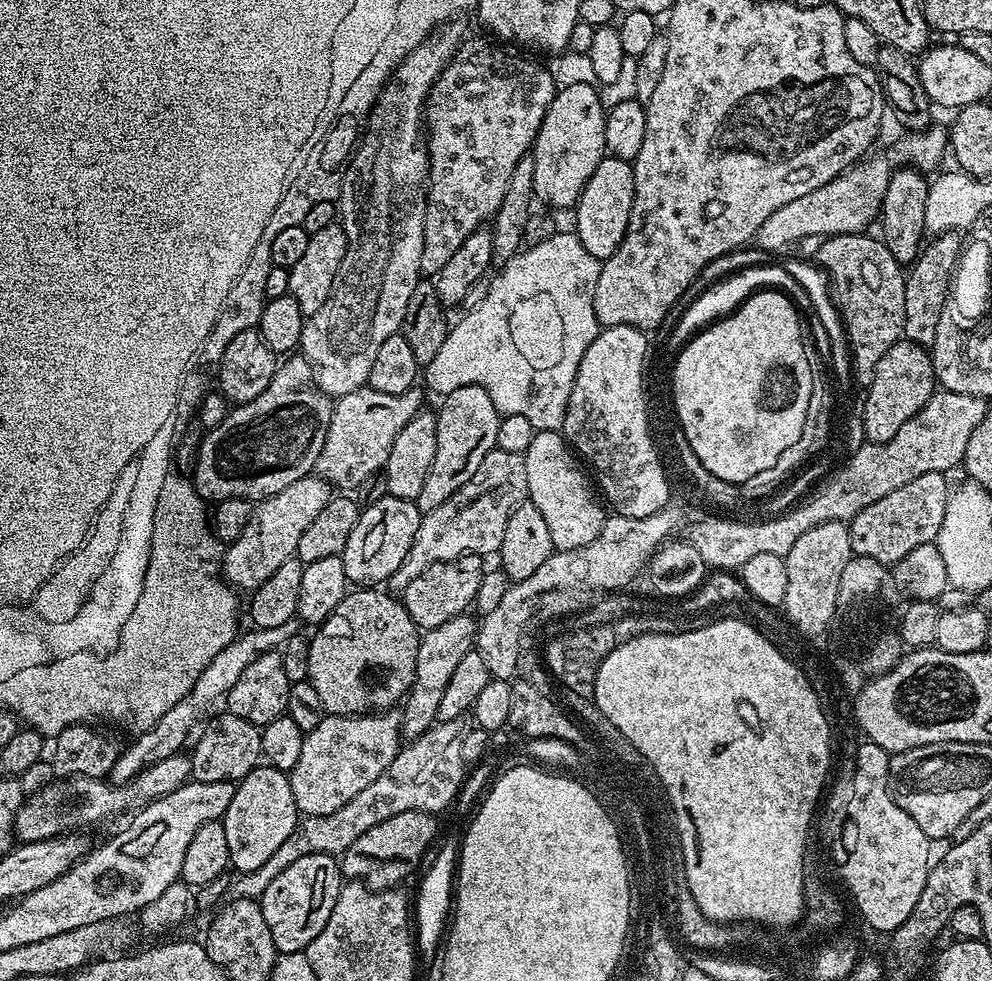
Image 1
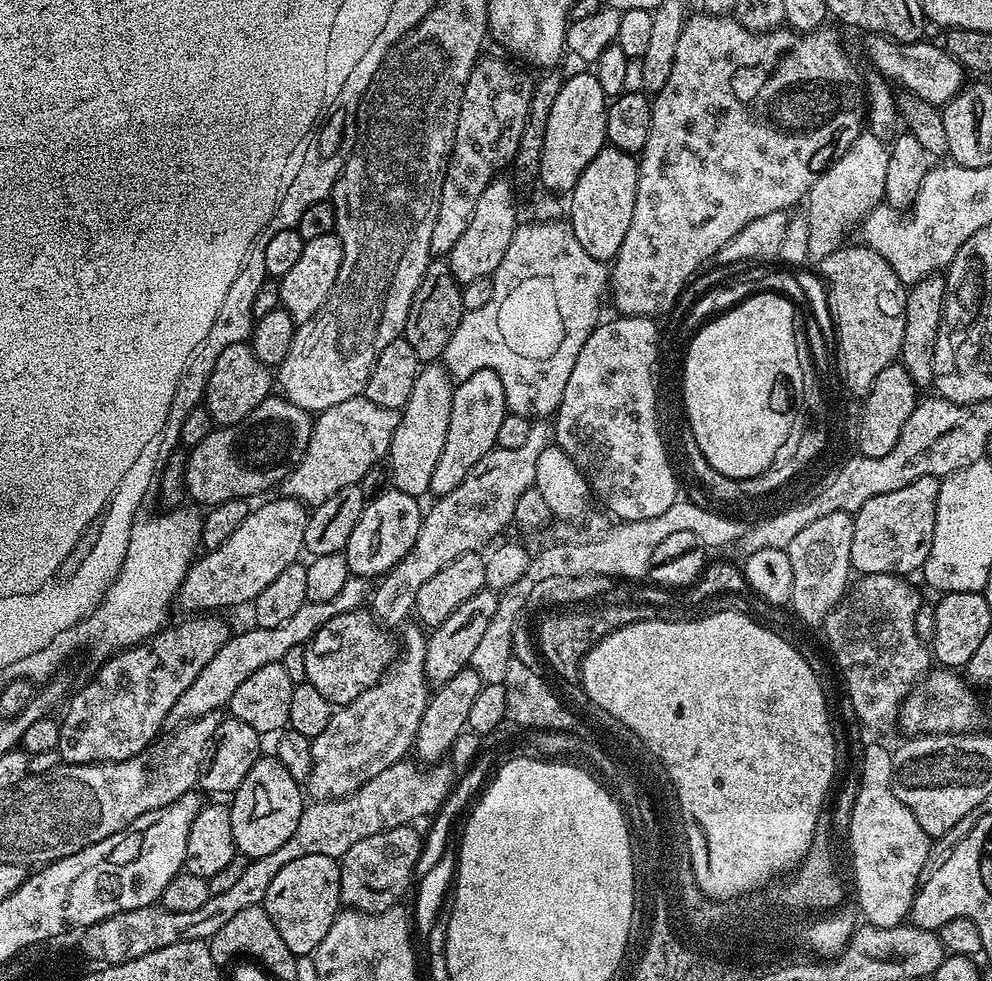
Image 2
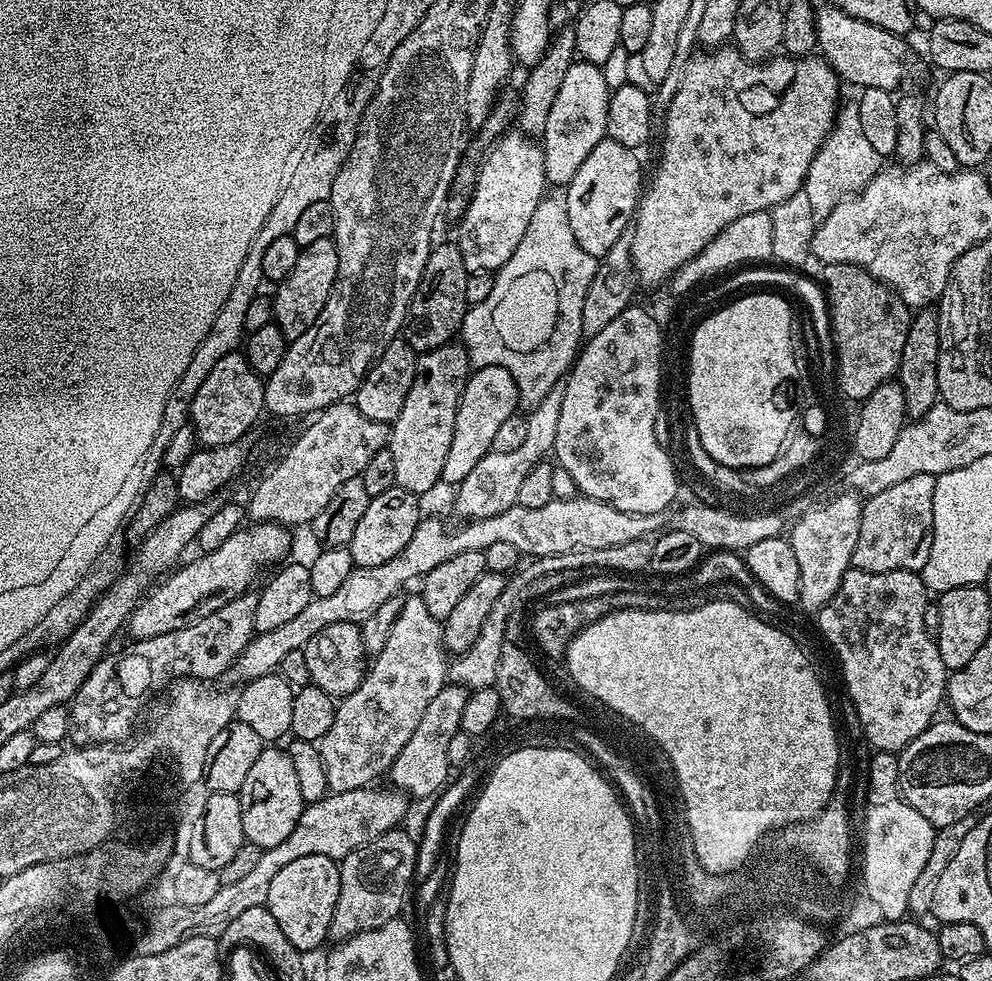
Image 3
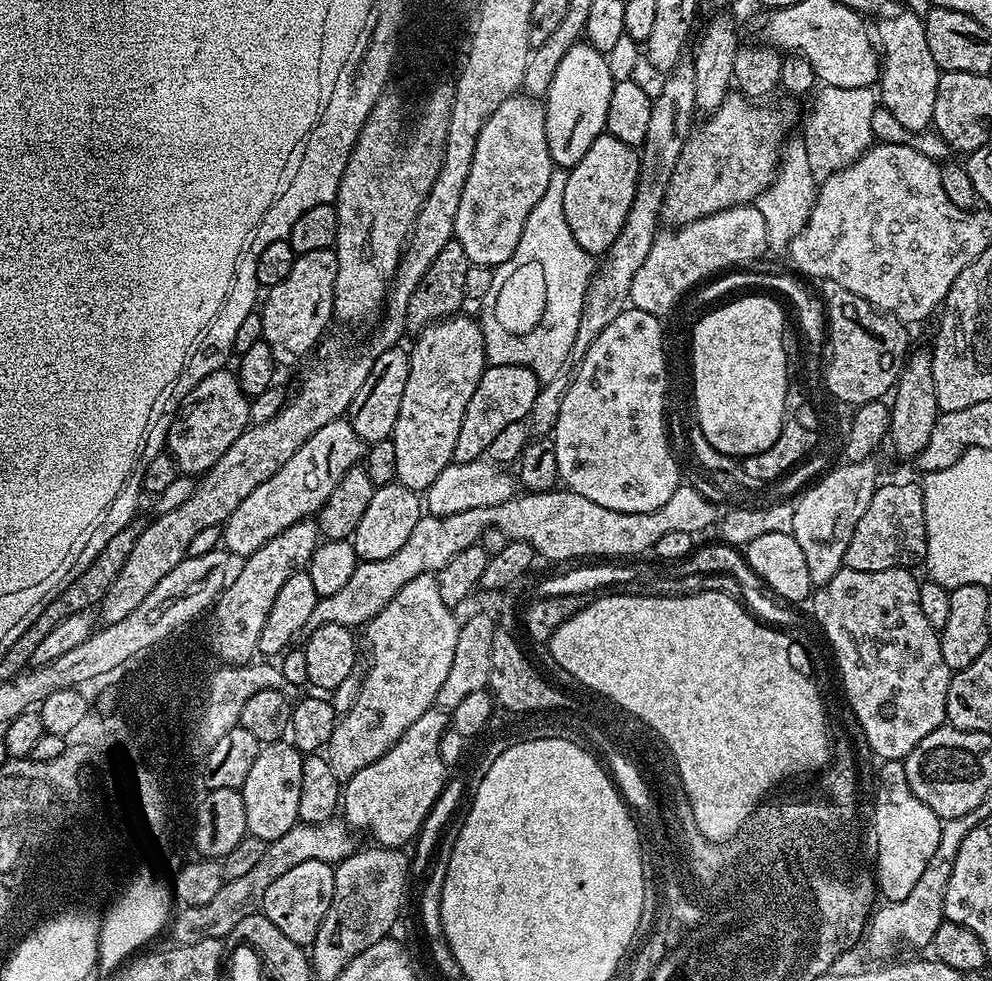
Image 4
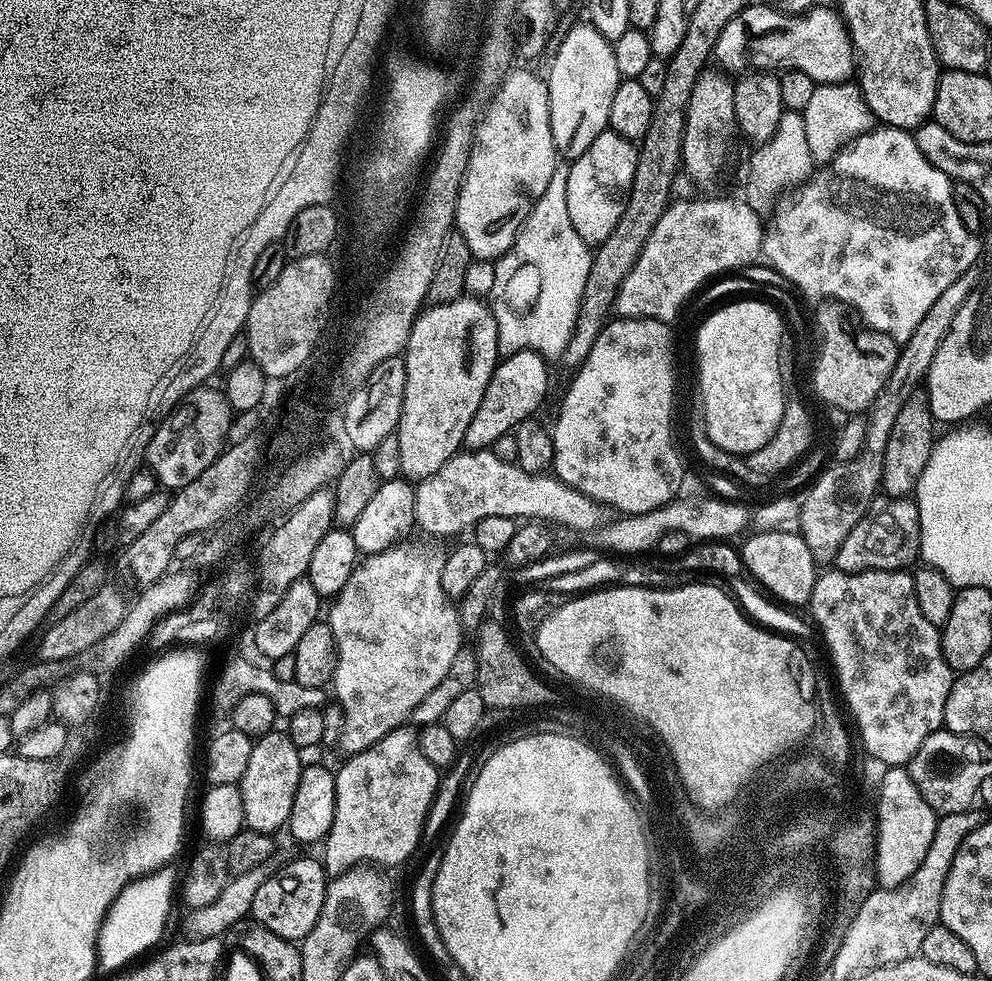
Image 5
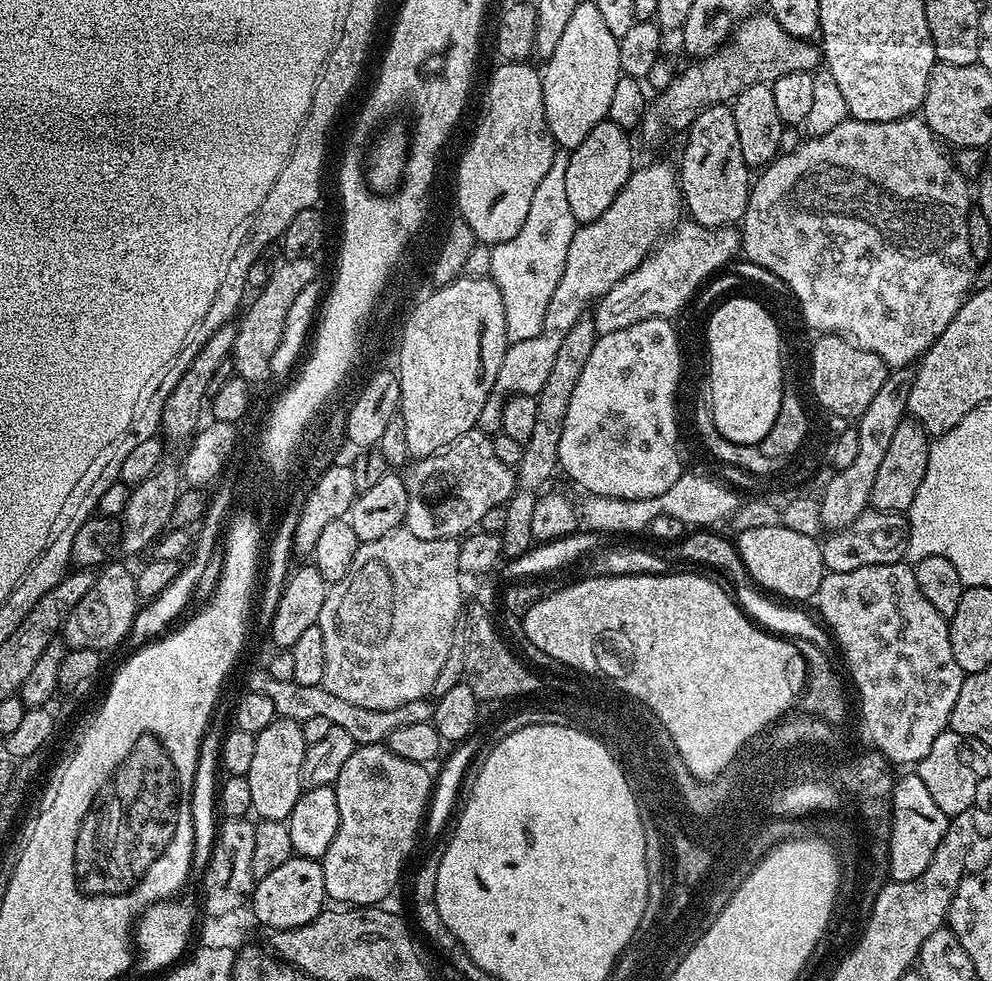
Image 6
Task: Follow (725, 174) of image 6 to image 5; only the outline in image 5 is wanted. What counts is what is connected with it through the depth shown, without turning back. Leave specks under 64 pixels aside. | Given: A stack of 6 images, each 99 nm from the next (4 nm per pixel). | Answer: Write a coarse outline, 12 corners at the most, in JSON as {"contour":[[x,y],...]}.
{"contour":[[710,70],[686,108],[682,168],[712,188],[738,140],[736,85]]}

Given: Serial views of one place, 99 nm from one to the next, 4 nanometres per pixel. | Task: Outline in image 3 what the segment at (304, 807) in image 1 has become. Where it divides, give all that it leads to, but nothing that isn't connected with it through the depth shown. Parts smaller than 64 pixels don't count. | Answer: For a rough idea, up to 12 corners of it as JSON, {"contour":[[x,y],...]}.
{"contour":[[420,595],[318,741],[329,793],[369,787],[444,688]]}

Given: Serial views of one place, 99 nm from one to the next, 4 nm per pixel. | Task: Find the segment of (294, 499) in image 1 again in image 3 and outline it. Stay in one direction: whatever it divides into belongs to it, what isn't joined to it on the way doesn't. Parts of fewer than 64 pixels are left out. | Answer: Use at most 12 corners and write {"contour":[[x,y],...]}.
{"contour":[[253,523],[177,567],[128,618],[145,640],[195,624],[287,557],[293,534]]}

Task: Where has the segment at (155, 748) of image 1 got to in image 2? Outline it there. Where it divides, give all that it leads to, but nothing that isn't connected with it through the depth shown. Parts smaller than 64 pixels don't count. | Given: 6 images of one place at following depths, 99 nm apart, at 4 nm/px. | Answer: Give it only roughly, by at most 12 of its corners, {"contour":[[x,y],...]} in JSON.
{"contour":[[365,577],[282,626],[229,635],[170,706],[164,728],[219,713],[262,666],[307,645],[330,618],[363,609]]}

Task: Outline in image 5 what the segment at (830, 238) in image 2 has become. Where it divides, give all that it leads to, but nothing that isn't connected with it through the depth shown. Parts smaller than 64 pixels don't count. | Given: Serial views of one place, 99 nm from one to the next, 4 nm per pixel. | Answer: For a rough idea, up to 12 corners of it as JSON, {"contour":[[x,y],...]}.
{"contour":[[857,83],[817,84],[802,112],[815,163],[876,119]]}

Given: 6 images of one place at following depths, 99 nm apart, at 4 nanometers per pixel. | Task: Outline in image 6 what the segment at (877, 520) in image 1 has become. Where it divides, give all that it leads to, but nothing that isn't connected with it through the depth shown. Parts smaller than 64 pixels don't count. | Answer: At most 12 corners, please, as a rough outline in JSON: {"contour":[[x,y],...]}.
{"contour":[[869,510],[823,537],[827,571],[899,564],[908,521]]}

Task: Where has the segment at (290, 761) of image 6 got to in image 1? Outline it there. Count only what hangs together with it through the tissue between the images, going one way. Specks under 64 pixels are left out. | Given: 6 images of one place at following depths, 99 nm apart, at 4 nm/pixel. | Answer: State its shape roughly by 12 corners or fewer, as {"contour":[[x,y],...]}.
{"contour":[[258,766],[222,818],[229,865],[258,870],[297,826],[288,773]]}

